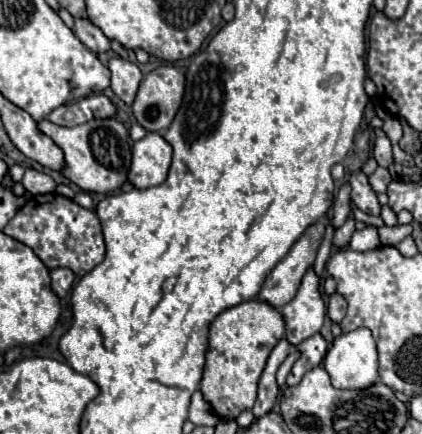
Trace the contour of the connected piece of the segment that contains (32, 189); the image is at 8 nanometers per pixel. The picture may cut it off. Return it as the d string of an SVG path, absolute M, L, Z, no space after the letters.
M27 169L21 183L31 195L43 195L43 193L53 193L55 191L55 181L49 175L39 173L35 169Z

